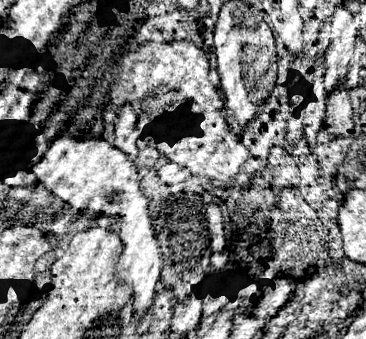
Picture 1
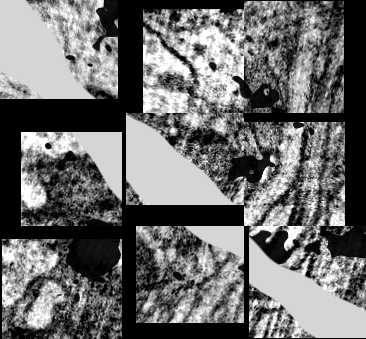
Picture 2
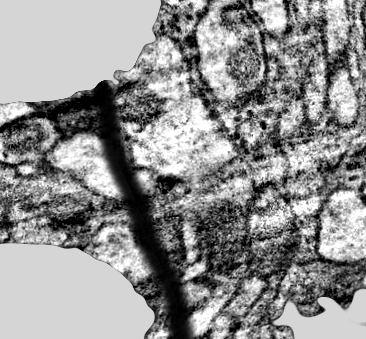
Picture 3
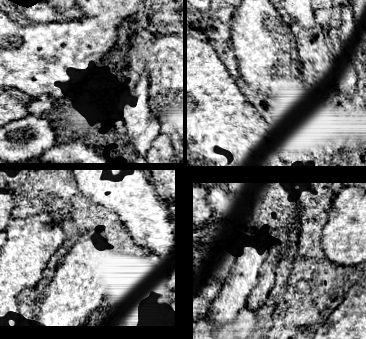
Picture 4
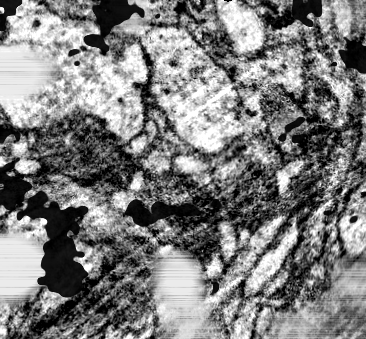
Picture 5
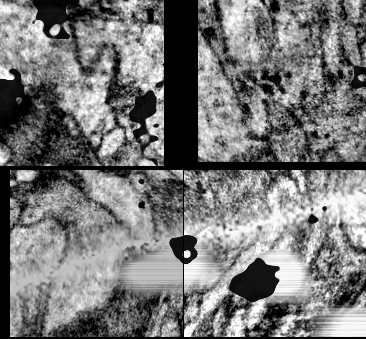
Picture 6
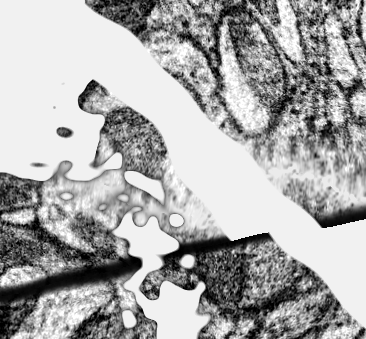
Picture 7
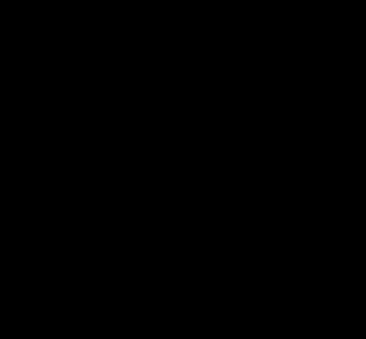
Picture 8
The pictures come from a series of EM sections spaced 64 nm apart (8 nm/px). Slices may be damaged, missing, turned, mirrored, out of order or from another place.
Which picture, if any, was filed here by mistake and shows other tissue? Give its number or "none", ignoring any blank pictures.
none

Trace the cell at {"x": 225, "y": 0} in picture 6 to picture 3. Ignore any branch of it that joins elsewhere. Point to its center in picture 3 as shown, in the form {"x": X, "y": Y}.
{"x": 231, "y": 56}

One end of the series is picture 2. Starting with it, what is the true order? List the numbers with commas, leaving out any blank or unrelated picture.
2, 5, 6, 4, 3, 1, 7

